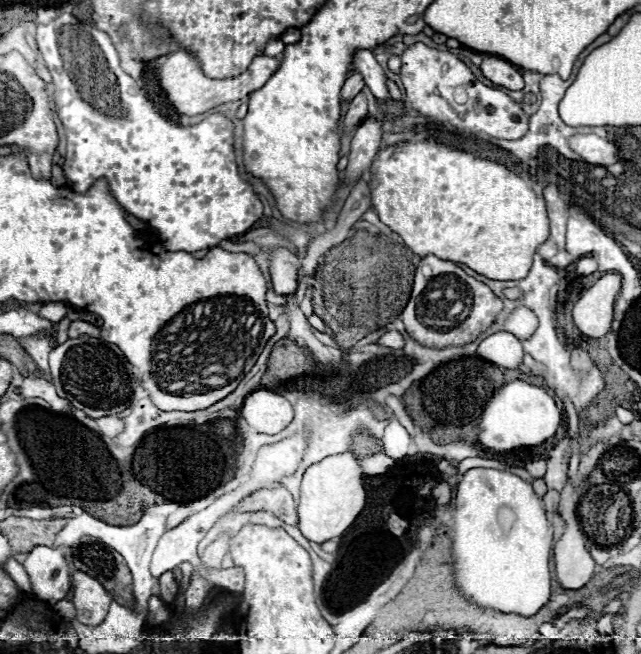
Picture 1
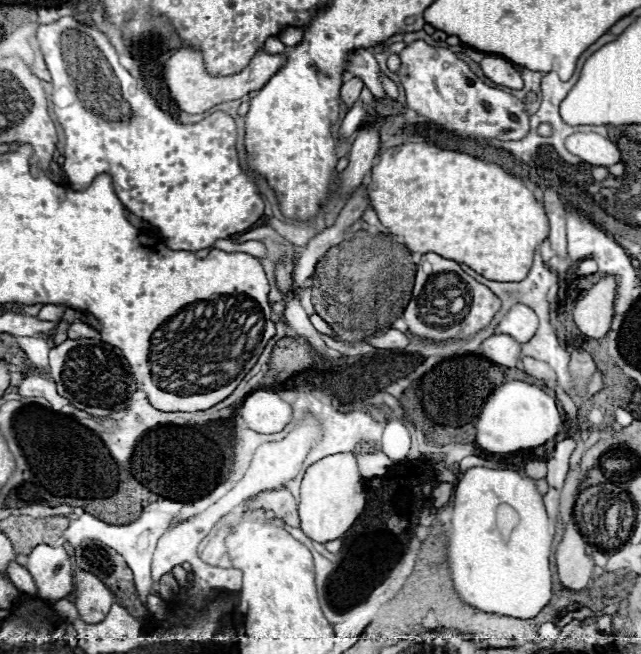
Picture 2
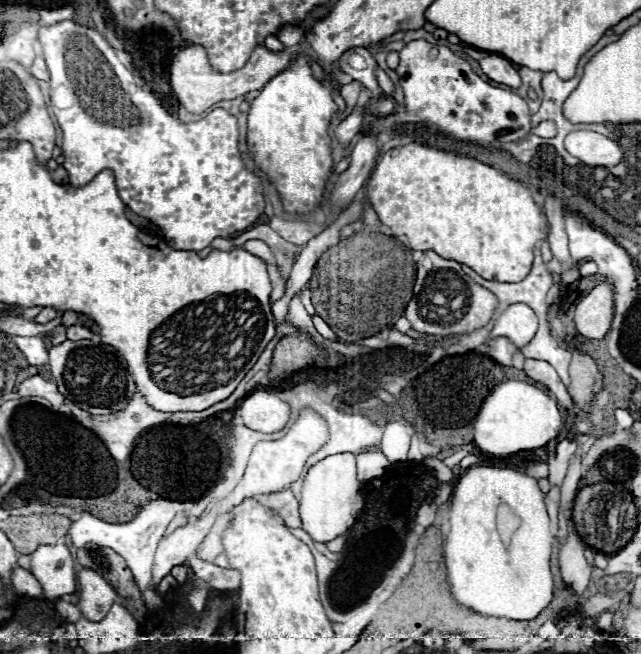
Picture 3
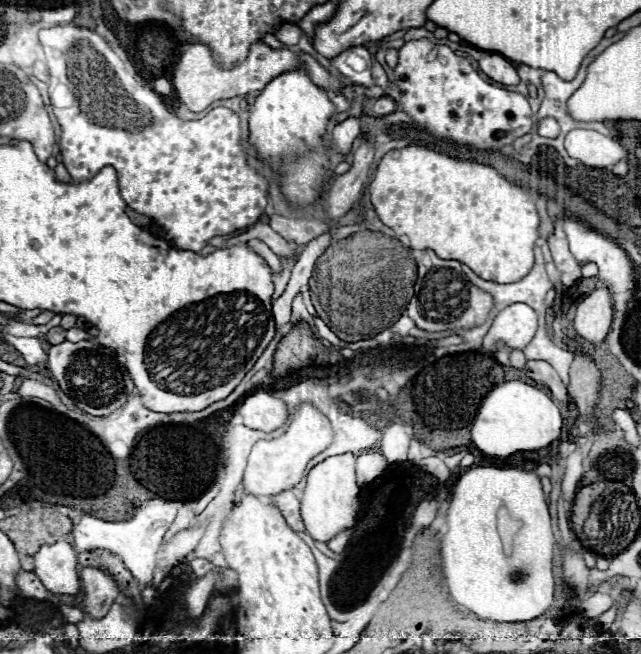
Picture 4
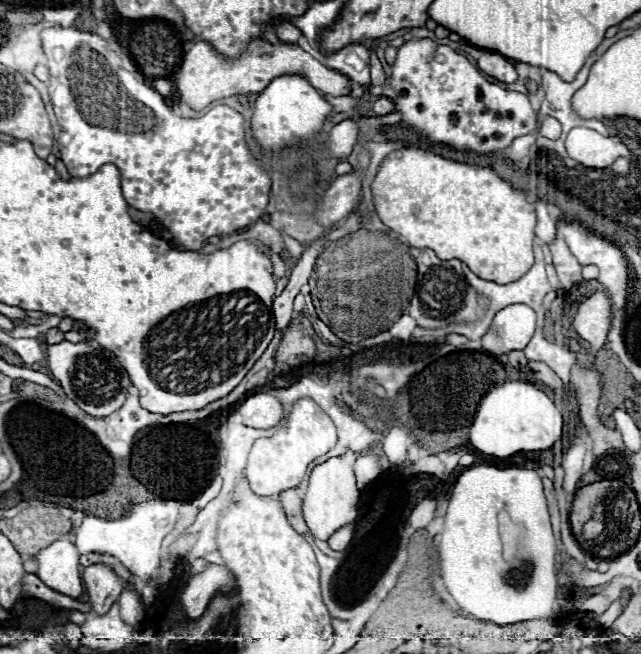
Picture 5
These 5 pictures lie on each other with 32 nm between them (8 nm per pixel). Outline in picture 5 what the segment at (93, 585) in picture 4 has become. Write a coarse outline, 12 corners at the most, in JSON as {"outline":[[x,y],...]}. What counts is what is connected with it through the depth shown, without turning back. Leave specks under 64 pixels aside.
{"outline":[[108,564],[84,568],[88,602],[106,614],[124,590]]}

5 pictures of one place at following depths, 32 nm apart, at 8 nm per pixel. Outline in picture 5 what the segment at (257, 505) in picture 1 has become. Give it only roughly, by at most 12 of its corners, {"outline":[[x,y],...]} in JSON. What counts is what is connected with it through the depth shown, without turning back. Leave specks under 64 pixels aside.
{"outline":[[294,488],[280,494],[290,524],[310,534],[302,516],[302,498]]}

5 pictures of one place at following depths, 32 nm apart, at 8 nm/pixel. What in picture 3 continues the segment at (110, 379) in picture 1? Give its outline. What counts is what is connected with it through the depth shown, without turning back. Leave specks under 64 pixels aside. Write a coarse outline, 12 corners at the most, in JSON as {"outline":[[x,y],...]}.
{"outline":[[98,340],[52,346],[58,390],[96,416],[136,392],[118,352]]}

